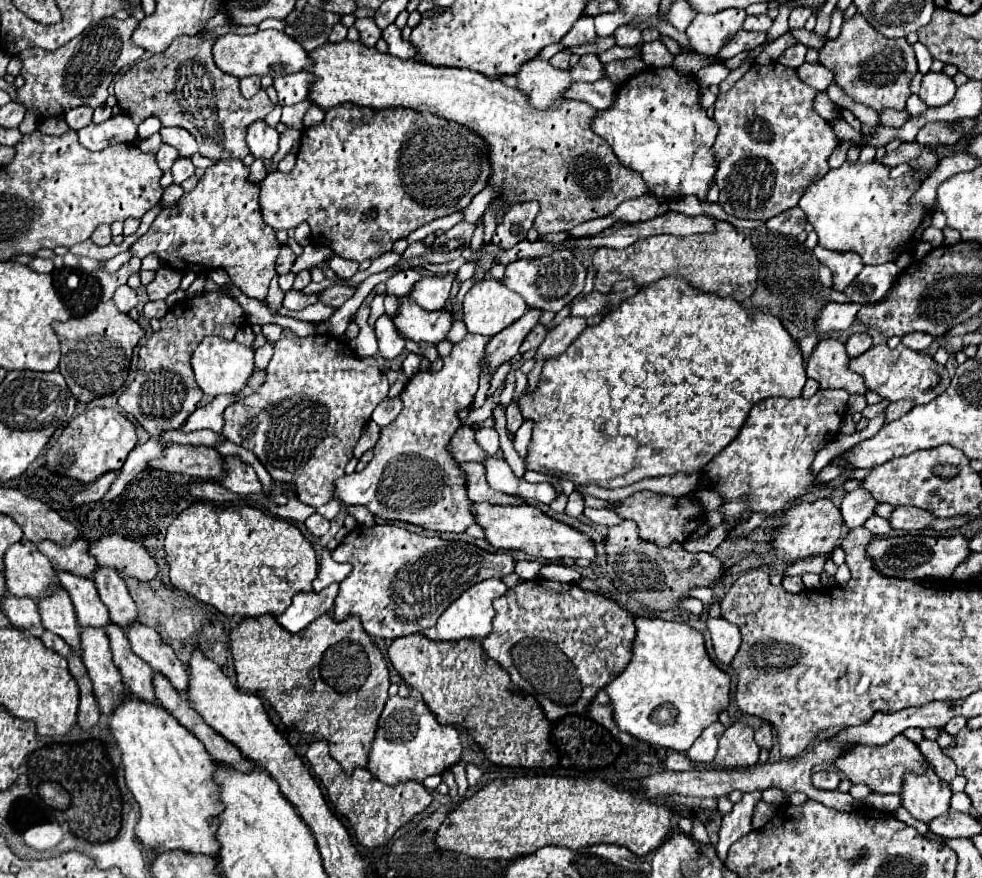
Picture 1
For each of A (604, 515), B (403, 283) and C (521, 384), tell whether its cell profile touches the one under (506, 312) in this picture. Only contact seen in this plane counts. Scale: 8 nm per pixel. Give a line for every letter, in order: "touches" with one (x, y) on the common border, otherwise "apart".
A: apart
B: apart
C: apart

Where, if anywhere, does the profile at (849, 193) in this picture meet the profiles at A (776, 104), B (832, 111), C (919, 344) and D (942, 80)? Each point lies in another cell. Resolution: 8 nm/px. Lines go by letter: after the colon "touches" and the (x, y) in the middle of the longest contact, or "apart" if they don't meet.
A: touches (810, 184)
B: apart
C: apart
D: apart

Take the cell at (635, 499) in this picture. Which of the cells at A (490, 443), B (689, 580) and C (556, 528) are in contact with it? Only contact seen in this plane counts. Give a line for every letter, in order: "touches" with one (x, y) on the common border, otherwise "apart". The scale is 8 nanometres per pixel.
A: apart
B: touches (648, 540)
C: apart

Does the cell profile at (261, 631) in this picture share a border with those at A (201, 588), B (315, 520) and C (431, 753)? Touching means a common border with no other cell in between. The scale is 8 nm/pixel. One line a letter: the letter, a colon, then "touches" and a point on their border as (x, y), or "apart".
A: touches (259, 616)
B: apart
C: touches (375, 732)

